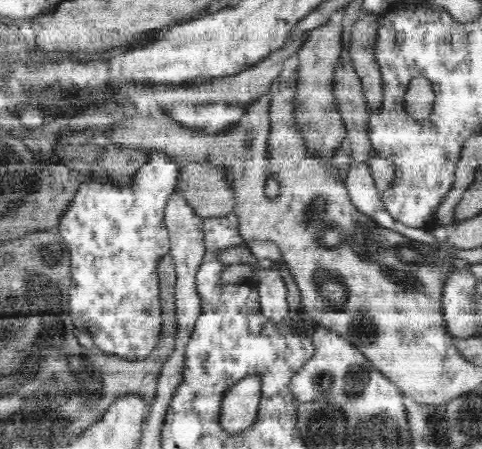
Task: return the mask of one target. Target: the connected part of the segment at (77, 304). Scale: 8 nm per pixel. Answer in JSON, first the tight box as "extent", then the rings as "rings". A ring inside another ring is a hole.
{"extent":[56,151,180,363],"rings":[[[152,151],[151,155],[146,163],[138,169],[132,183],[120,188],[115,185],[102,184],[98,180],[92,180],[87,182],[81,182],[78,188],[77,194],[74,196],[73,203],[70,205],[65,215],[61,217],[62,223],[58,225],[56,233],[62,236],[66,247],[71,255],[71,286],[69,289],[70,300],[70,317],[74,319],[74,327],[76,332],[86,331],[90,333],[92,337],[92,343],[94,343],[94,351],[98,353],[107,353],[114,356],[118,356],[129,363],[142,361],[150,355],[154,345],[159,339],[161,317],[161,301],[160,301],[160,288],[158,277],[158,261],[163,254],[169,253],[169,234],[164,220],[164,207],[168,203],[168,199],[172,197],[172,193],[178,192],[176,189],[176,183],[178,183],[178,173],[180,172],[180,166],[175,163],[174,159],[171,159],[167,153]]]}

